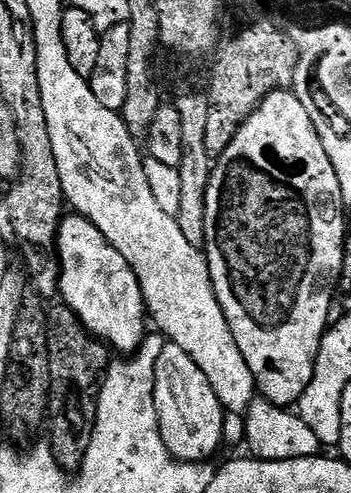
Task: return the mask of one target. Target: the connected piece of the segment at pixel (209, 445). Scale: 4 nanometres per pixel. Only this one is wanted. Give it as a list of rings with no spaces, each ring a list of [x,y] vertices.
[[[164,345],[161,356],[155,362],[155,407],[161,440],[169,452],[181,462],[211,460],[223,442],[223,405],[217,400],[217,392],[209,388],[205,372],[193,364],[193,359],[181,348]]]

